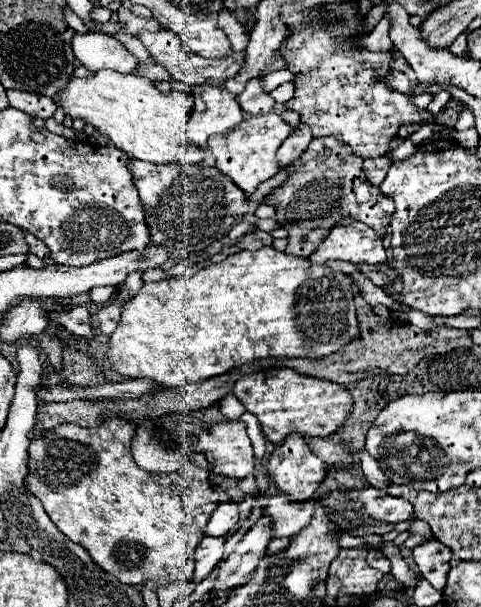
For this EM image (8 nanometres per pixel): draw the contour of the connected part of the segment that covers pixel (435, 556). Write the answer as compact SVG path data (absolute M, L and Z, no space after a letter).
M432 538L430 542L418 546L412 550L412 556L420 568L420 574L436 588L436 590L444 590L446 584L446 574L448 574L448 562L452 558L452 550L448 550L448 546L444 546L442 542L436 542L436 538Z

